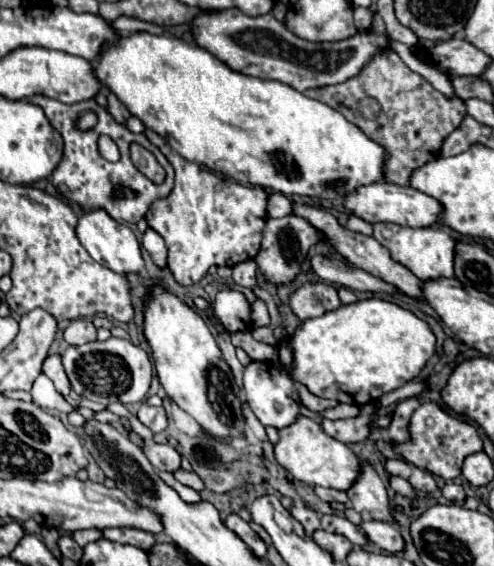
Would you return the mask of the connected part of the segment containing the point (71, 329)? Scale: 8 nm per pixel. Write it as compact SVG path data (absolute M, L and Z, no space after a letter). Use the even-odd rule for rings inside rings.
M74 319L64 329L64 341L70 345L84 345L96 339L96 327L90 319Z

